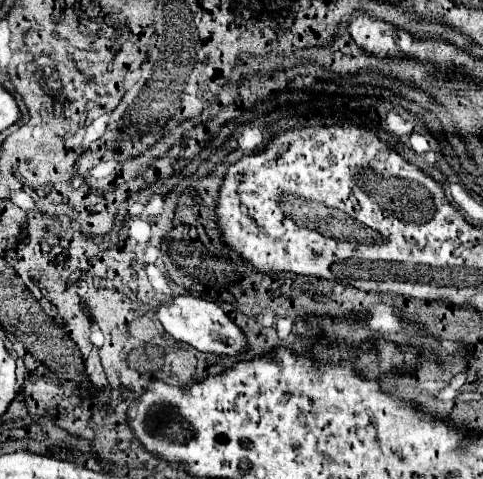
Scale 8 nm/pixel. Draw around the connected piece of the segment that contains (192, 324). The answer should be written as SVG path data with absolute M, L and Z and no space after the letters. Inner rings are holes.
M178 296L168 304L162 304L158 308L158 320L162 322L164 330L190 346L194 346L200 352L208 354L218 354L218 356L238 356L248 350L246 334L240 330L236 322L228 318L228 314L214 302L202 300L202 298L192 298L192 296Z

